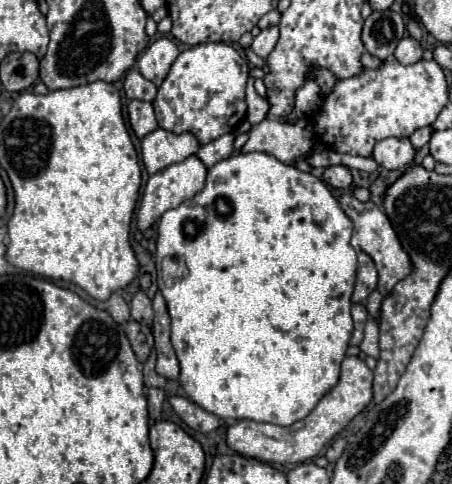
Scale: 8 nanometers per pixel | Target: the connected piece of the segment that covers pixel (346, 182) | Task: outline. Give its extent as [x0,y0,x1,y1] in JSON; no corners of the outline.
[322,165,352,191]

